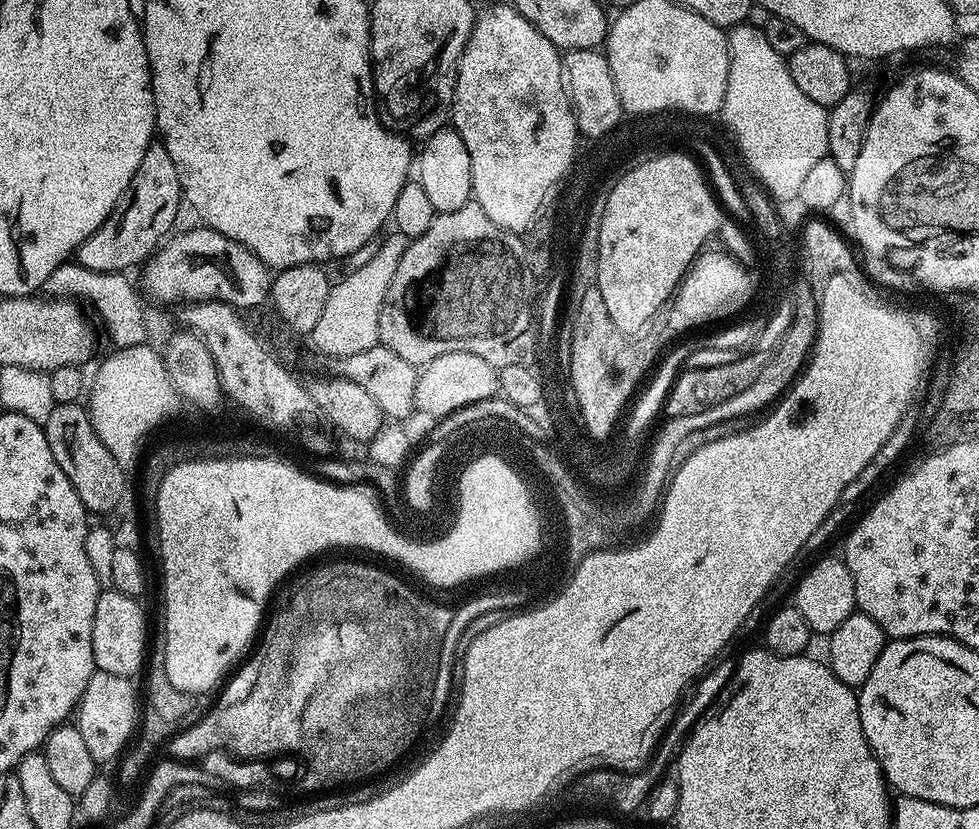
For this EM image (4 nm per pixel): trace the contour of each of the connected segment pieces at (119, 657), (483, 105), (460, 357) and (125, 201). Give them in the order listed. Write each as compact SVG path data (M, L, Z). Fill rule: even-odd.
M104 590L101 591L98 602L96 603L96 609L94 610L94 626L92 627L92 649L94 650L94 658L96 659L96 667L101 672L106 674L118 674L119 676L127 676L129 678L135 677L135 672L139 670L140 667L143 669L146 664L146 652L144 656L144 647L148 644L148 624L144 621L144 612L140 609L141 601L134 596L127 596L121 592L115 590Z
M511 3L492 4L488 9L481 11L476 18L476 24L472 28L469 41L466 42L464 53L457 72L457 86L454 90L452 107L450 109L450 124L456 129L456 133L466 142L466 154L470 154L470 174L472 175L472 195L474 203L482 206L486 214L490 214L490 222L502 226L508 232L517 234L529 229L533 220L539 214L541 199L545 191L561 183L567 177L573 161L578 156L578 129L576 126L576 116L572 112L572 103L568 100L566 90L562 86L562 66L560 65L561 53L554 47L545 36L518 10L512 7Z
M451 352L427 361L419 369L416 378L416 403L428 416L436 418L451 417L452 412L460 407L470 406L474 402L482 402L486 398L497 395L498 372L478 354Z
M154 142L146 154L142 154L142 162L138 165L138 170L134 170L130 186L106 222L102 222L102 226L98 226L98 230L94 230L94 234L90 234L90 238L86 238L86 242L82 242L76 249L75 263L95 272L121 274L127 273L127 268L132 268L135 264L143 265L177 227L175 224L180 216L180 204L182 208L178 169L170 159L170 150L166 150L162 142Z

